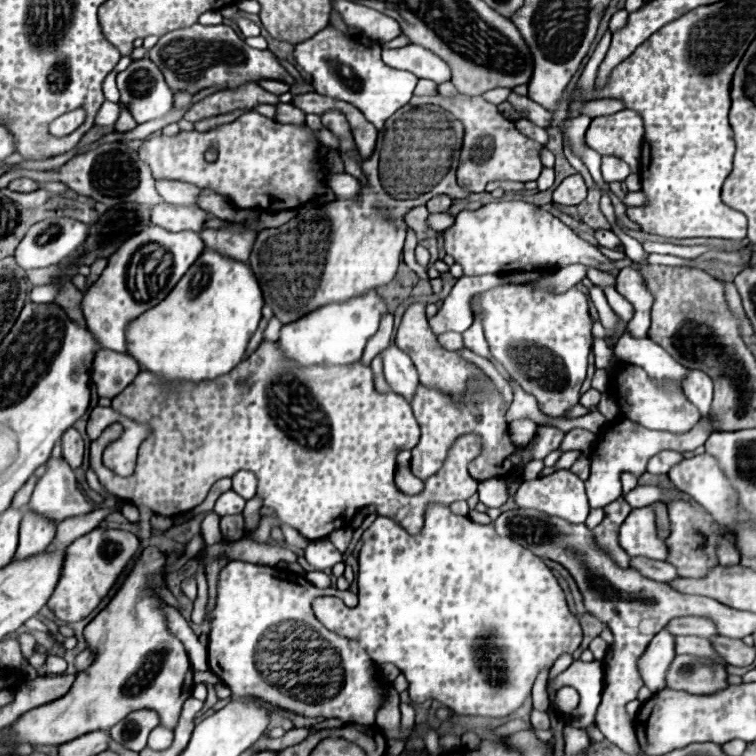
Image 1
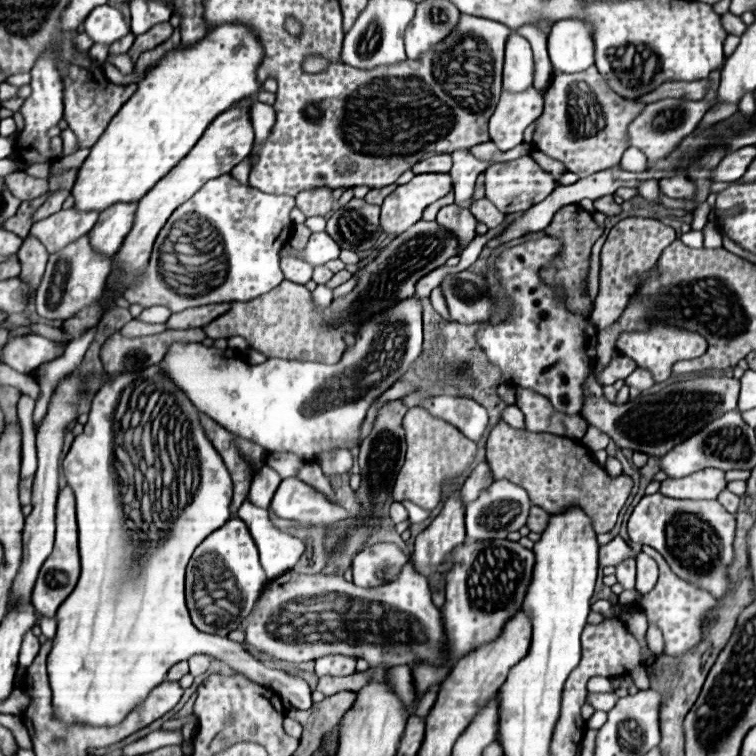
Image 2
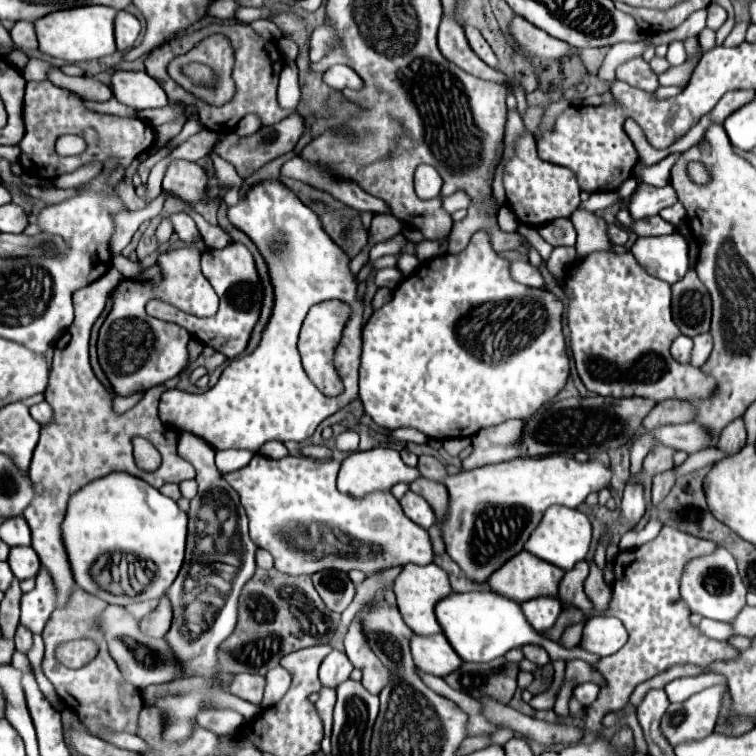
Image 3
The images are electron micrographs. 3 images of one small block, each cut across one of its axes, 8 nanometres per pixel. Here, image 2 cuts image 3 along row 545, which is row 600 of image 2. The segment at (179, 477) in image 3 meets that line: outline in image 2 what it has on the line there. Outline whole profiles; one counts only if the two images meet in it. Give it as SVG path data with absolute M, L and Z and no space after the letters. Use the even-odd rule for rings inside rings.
M66 486L56 500L56 542L52 554L46 558L44 566L40 568L34 592L32 592L32 606L38 614L46 618L54 618L58 606L68 598L74 590L80 576L80 556L78 556L78 526L76 526L76 502L72 490Z

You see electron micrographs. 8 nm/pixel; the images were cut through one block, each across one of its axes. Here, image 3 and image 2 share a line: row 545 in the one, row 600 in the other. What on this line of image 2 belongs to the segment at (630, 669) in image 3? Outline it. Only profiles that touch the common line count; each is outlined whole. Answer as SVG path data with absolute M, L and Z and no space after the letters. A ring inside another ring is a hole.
M642 546L642 552L657 562L659 578L656 586L654 586L654 590L644 596L640 608L646 614L648 622L658 624L658 628L662 630L662 634L664 634L664 652L670 654L670 656L682 656L682 652L690 650L690 646L698 644L698 640L702 638L702 624L704 624L706 612L714 608L716 598L710 592L698 588L696 584L690 584L690 582L678 578L670 570L670 566L666 564L666 560L662 558L662 555L656 552L654 548Z

